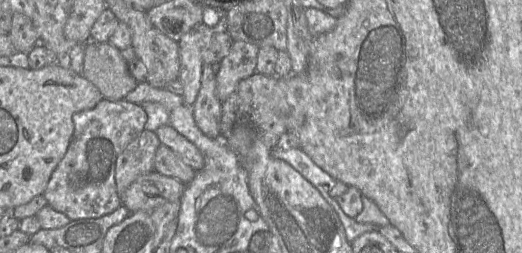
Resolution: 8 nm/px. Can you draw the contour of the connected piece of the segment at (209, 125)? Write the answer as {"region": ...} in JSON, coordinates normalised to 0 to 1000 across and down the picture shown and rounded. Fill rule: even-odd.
{"region":[[[389,249],[385,340],[370,411],[375,494],[402,545],[420,545],[423,411],[414,364],[416,261]]]}

